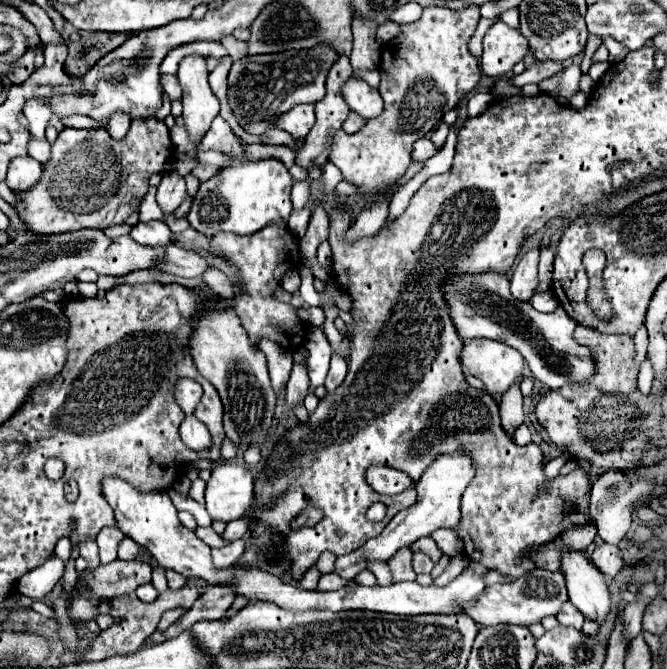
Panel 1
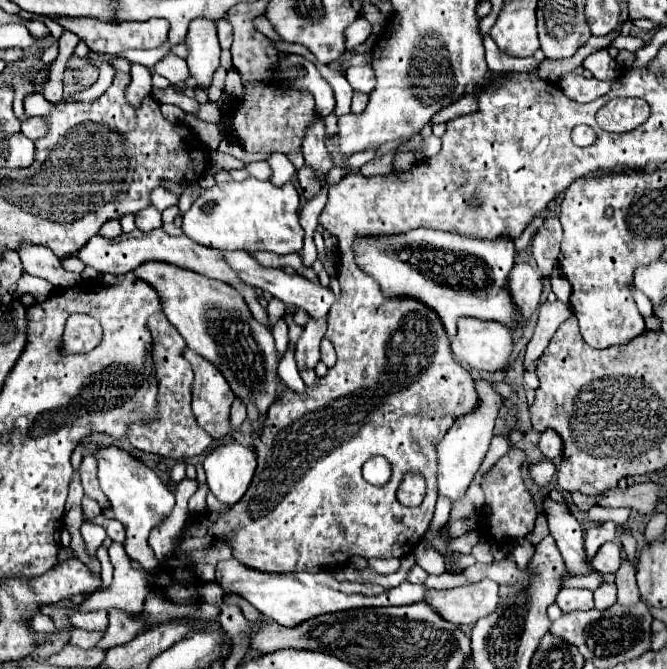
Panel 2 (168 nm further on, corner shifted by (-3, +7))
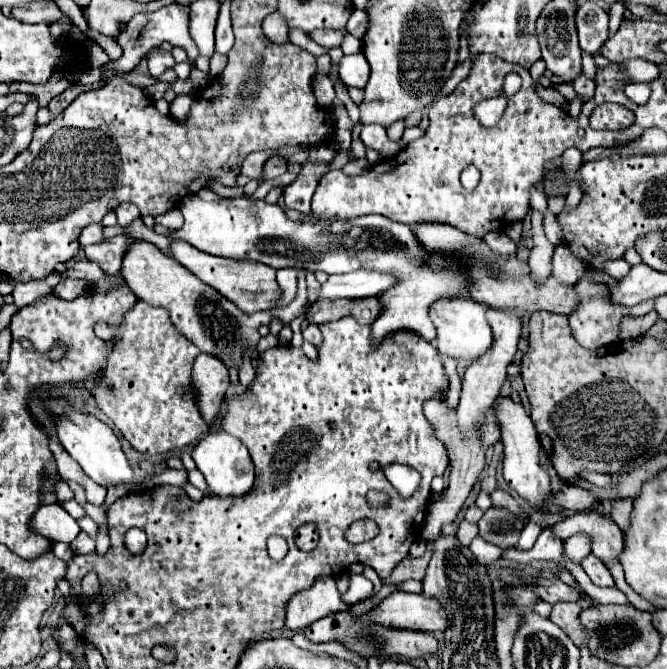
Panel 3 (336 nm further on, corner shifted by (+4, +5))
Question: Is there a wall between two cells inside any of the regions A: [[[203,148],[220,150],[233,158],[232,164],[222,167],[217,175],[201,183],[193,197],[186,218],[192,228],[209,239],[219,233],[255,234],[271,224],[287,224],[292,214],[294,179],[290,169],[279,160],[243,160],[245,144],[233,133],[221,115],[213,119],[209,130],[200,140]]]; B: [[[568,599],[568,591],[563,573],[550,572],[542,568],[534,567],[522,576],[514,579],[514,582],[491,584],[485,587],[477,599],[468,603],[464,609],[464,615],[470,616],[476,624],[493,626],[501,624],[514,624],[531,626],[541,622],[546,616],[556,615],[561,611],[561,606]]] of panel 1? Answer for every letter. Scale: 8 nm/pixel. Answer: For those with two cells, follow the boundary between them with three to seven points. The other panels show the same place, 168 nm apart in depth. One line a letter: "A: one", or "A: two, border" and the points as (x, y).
A: one
B: one

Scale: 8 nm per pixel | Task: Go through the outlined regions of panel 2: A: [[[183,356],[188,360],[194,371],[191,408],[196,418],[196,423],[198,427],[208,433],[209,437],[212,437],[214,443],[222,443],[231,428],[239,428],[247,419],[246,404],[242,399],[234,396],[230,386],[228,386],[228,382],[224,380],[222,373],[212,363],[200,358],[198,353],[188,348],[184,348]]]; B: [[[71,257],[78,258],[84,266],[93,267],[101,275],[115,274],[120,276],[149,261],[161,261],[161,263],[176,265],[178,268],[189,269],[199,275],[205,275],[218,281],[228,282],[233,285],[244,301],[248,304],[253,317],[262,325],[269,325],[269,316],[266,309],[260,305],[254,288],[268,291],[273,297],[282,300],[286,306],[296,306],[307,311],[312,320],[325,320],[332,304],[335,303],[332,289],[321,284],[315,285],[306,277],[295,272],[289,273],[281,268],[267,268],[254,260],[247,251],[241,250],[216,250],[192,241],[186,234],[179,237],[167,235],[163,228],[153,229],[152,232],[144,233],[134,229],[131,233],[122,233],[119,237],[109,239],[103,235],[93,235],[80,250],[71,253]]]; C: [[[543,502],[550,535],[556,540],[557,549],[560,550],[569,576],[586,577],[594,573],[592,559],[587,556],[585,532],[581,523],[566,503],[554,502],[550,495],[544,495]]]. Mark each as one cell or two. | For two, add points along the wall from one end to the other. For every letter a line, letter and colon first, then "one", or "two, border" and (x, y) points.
A: two, border (236, 397), (229, 407), (229, 425), (231, 427)
B: two, border (219, 250), (222, 259), (228, 267), (242, 281), (253, 288)
C: one

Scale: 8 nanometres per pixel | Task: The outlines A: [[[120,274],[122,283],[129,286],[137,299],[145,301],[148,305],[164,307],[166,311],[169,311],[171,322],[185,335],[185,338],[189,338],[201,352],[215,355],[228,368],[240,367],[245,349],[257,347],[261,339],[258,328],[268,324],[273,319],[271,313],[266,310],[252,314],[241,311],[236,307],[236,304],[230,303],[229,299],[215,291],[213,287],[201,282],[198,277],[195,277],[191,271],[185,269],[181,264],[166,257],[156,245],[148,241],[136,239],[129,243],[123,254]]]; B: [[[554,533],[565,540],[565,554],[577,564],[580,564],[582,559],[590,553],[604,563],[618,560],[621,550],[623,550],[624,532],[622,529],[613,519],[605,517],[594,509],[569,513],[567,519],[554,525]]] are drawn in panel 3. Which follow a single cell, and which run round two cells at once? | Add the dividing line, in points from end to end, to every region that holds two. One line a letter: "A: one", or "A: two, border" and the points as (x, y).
A: one
B: two, border (565, 540), (573, 534), (582, 533), (588, 538), (591, 552)

